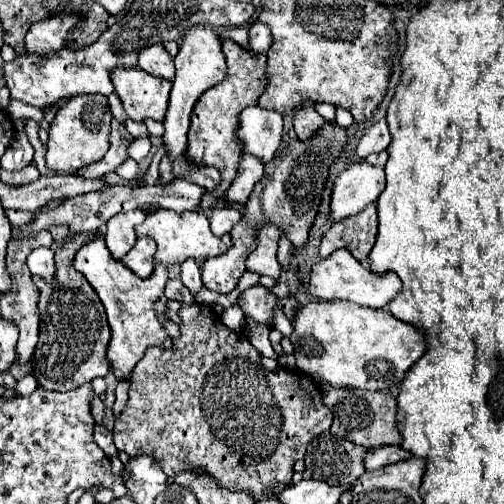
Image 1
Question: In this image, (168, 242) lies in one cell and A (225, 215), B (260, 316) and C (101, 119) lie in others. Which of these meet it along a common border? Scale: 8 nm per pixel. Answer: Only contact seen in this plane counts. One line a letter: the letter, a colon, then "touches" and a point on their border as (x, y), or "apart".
A: touches (211, 230)
B: apart
C: apart

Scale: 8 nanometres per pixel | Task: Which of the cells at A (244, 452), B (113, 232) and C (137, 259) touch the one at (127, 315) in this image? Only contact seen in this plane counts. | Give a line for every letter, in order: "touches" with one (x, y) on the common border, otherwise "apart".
A: touches (145, 352)
B: touches (108, 247)
C: touches (135, 272)

